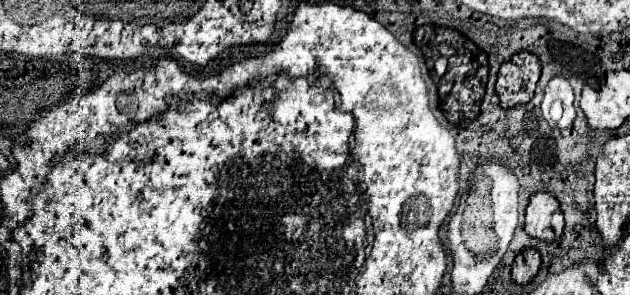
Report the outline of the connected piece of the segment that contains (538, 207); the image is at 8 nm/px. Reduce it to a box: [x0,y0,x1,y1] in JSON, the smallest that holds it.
[524,190,564,242]

